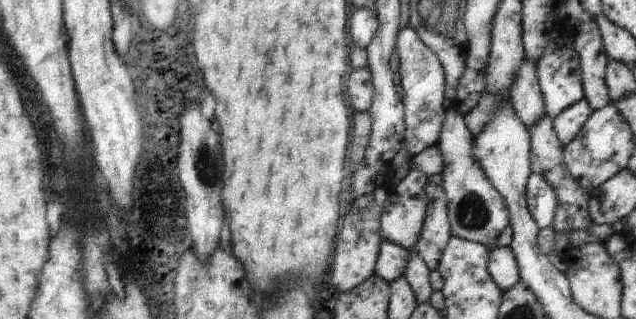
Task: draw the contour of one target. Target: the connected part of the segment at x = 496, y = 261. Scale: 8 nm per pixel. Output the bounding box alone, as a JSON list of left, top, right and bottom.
[487,246,520,291]

